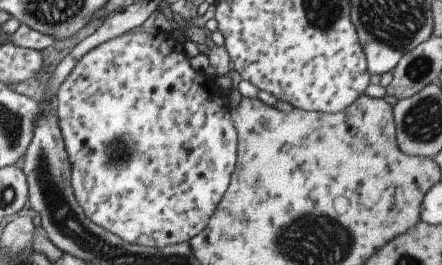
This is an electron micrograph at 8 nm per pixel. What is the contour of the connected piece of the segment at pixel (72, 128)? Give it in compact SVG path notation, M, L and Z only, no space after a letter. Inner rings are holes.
M156 30L155 34L145 32L125 32L116 38L106 40L92 50L88 50L70 70L70 74L60 82L54 102L56 121L60 129L64 148L70 163L70 190L82 208L84 216L90 222L118 236L130 244L160 248L176 243L183 243L196 236L206 226L210 214L224 194L234 162L236 162L236 130L230 122L228 112L228 97L217 86L213 77L206 75L203 70L194 70L188 63L179 45L171 40L168 32Z

